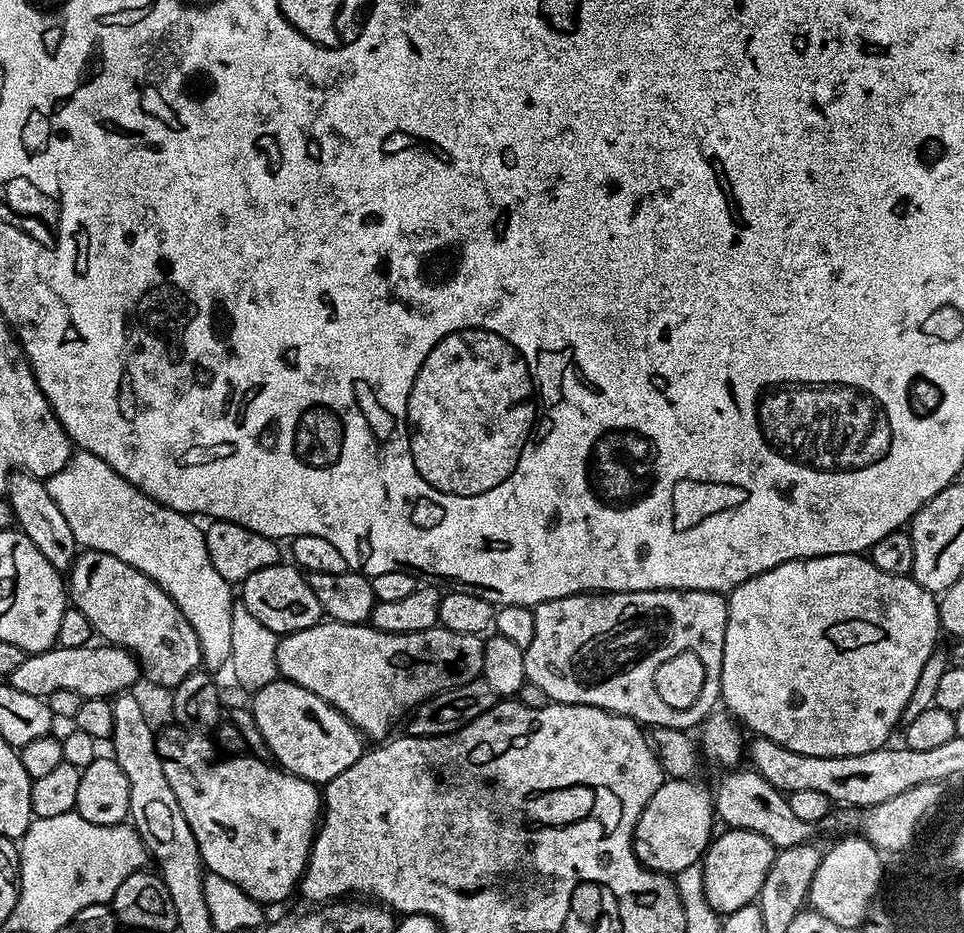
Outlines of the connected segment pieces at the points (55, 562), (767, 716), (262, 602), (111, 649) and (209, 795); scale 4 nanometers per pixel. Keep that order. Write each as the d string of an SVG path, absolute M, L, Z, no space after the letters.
M17 470L8 479L6 499L12 508L15 527L24 532L26 538L34 542L34 546L38 546L42 558L46 558L46 562L50 562L50 566L54 566L56 572L61 574L71 572L72 563L78 555L78 545L74 533L70 531L70 526L66 523L66 517L62 515L62 510L58 510L54 498L50 498L47 483L41 477Z
M849 551L846 554L812 554L807 558L787 560L784 564L737 584L727 601L728 621L720 675L720 699L723 707L749 733L756 732L752 734L772 740L778 746L786 746L786 750L794 750L798 754L853 756L885 747L889 743L888 735L895 728L897 731L900 715L904 713L906 702L910 702L910 694L914 694L914 685L918 682L918 674L922 674L922 666L926 666L926 658L937 651L936 639L942 636L940 605L933 593L927 592L911 575L886 574L886 570L878 570L878 566L874 566L867 555Z
M288 562L266 566L266 570L250 574L250 578L239 585L238 596L250 613L275 634L306 630L321 623L324 616L322 606L318 606L318 597L310 590L307 575Z
M53 646L45 652L34 652L25 655L22 666L14 670L10 682L14 690L22 690L22 694L34 694L46 698L54 694L54 690L74 690L85 700L103 700L115 698L127 693L128 688L142 673L135 656L124 648L115 646L100 646L104 648L62 648Z
M179 726L171 727L156 737L158 758L162 758L166 782L170 782L170 790L174 790L174 798L178 798L178 806L182 806L182 814L186 814L186 822L198 842L205 869L226 878L226 882L234 882L234 886L241 888L261 906L276 904L291 892L295 893L304 877L304 867L308 864L312 840L320 823L321 789L311 780L285 772L264 758L251 754L225 755L222 758L207 735L193 734Z

